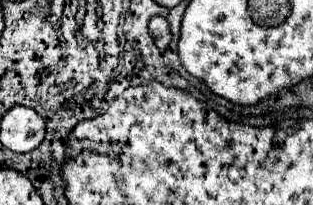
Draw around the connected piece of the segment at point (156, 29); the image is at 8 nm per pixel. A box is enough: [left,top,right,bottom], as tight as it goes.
[149,17,173,51]

